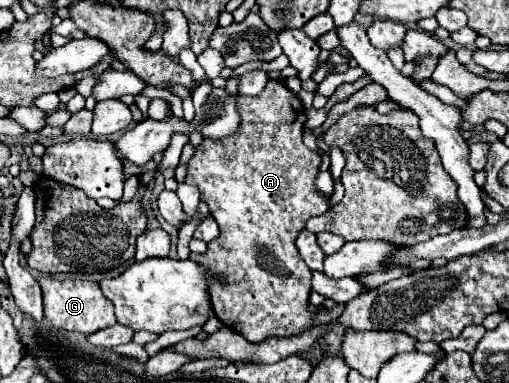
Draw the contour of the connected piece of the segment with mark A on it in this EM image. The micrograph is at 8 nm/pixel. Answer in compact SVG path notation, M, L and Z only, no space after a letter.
M270 81L260 95L242 95L238 111L242 115L238 133L218 141L204 139L188 161L186 183L200 189L202 201L208 203L210 215L220 225L220 235L208 243L206 253L190 253L190 259L226 277L226 285L214 283L210 289L216 317L248 341L262 341L264 333L302 333L314 323L316 311L310 311L312 271L302 263L294 241L310 217L330 209L330 195L320 193L314 185L322 157L302 143L304 105L284 83Z

